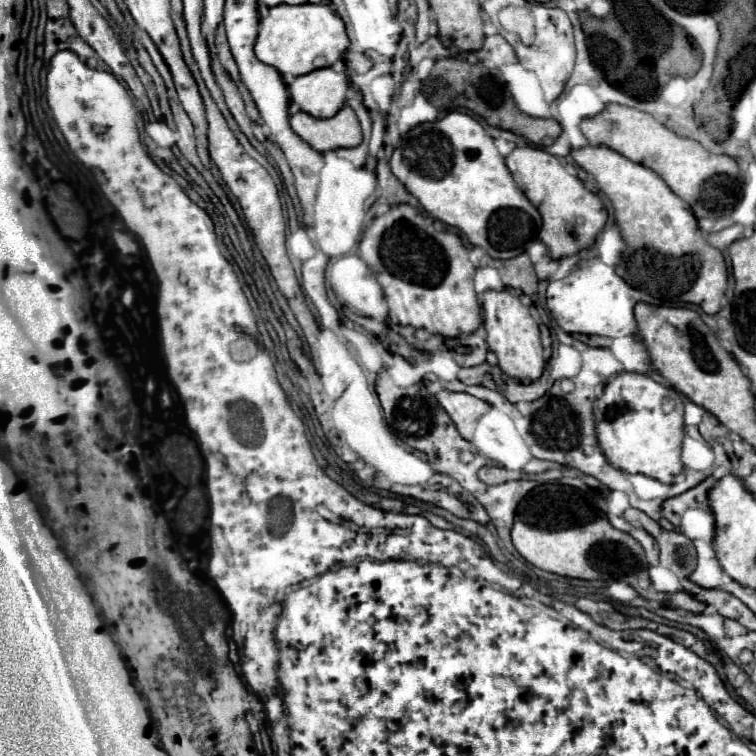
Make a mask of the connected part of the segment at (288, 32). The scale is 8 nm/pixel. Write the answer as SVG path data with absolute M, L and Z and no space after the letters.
M279 4L269 10L269 16L259 24L255 54L263 64L277 68L281 74L301 76L317 68L333 66L349 48L343 20L327 4Z

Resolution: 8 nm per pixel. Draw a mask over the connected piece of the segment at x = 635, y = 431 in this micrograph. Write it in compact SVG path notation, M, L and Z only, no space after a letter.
M621 372L607 380L601 398L597 400L597 440L601 450L605 452L611 466L625 470L629 474L643 474L649 478L655 478L663 484L671 484L675 476L683 470L681 462L681 442L685 436L685 424L683 424L683 402L679 394L655 380L647 374L635 374L635 372Z

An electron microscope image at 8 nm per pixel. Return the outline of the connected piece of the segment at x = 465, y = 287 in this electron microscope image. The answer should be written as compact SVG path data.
M395 204L389 212L377 216L359 242L359 256L375 272L375 278L379 280L385 292L391 324L409 324L415 328L425 328L431 334L441 334L445 338L471 334L479 328L481 308L477 302L477 292L473 288L475 266L469 262L469 250L463 246L457 234L437 232L431 222L425 220L419 208L409 204Z

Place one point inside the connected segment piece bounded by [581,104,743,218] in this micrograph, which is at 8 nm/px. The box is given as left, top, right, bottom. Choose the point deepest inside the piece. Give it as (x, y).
(710, 184)

